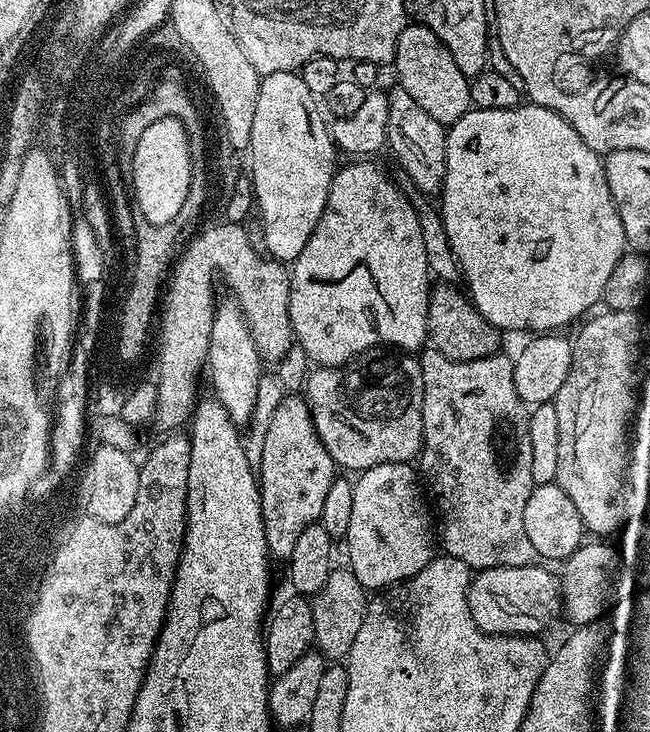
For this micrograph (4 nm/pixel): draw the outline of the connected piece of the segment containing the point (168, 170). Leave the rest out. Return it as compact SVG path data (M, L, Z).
M174 117L162 118L142 130L132 159L131 195L139 204L144 204L147 222L161 222L169 214L182 210L187 192L194 188L191 182L191 154L188 152L188 132Z

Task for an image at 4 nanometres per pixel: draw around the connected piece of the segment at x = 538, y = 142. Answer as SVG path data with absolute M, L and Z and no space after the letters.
M522 102L517 108L510 110L472 108L462 118L458 118L458 122L451 124L447 133L446 172L444 186L438 193L438 207L446 228L446 238L450 240L456 260L460 263L463 283L468 283L467 295L482 314L482 318L486 318L486 322L505 333L548 334L553 330L564 330L567 324L576 319L579 321L585 314L591 313L595 309L592 307L601 303L606 282L610 279L614 266L618 266L618 262L626 254L622 218L618 218L618 210L614 206L614 198L606 182L601 153L590 150L590 146L582 142L578 130L574 130L574 126L566 122L566 118L562 118L554 110L546 110L546 106L538 106L531 102Z

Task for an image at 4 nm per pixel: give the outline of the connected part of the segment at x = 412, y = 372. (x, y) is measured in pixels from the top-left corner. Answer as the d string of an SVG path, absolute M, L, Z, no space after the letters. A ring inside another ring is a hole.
M364 352L337 368L313 367L304 384L302 395L308 401L314 430L337 469L349 468L352 474L359 474L379 464L407 464L415 461L424 447L419 359L385 352L385 356Z

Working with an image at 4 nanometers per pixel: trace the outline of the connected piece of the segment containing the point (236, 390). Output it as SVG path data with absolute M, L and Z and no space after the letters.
M235 299L217 303L216 317L210 330L210 346L206 361L206 376L212 379L214 399L230 414L237 426L252 422L254 402L258 400L258 382L262 375L262 361L252 332L244 320L244 311L236 305Z

